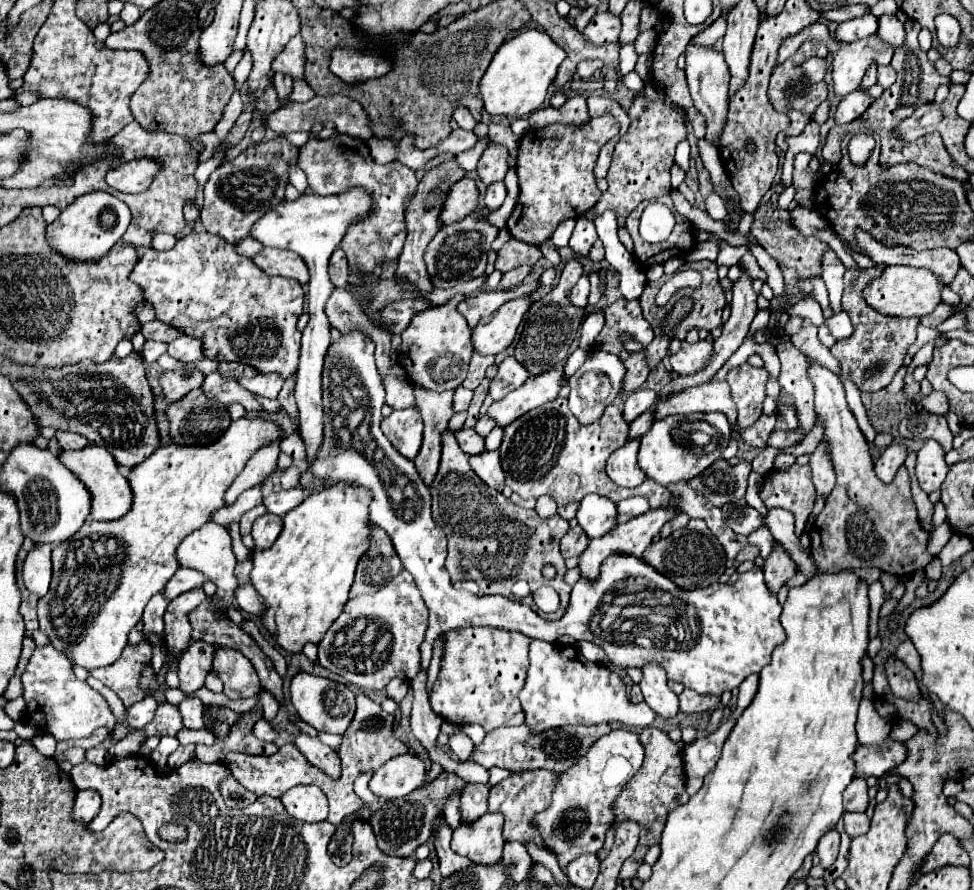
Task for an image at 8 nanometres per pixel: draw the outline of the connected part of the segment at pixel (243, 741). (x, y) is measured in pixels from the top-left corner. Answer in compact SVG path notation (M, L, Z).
M256 705L252 713L246 713L236 725L232 725L230 737L224 743L220 743L218 749L222 753L238 751L238 753L248 753L248 755L272 755L272 753L276 753L278 747L274 743L266 743L266 741L252 737L254 719L260 719L260 717L262 717L262 709Z

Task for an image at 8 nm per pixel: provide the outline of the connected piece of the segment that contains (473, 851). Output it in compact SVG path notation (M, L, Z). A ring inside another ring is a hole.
M486 813L470 825L460 825L452 837L452 849L480 865L498 863L502 857L502 815Z

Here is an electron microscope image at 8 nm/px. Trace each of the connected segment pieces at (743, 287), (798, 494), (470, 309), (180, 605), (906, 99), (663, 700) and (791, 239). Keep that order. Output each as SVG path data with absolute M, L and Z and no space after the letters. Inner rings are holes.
M740 269L740 277L734 281L734 287L732 287L732 313L730 313L730 319L728 319L728 321L724 323L724 327L722 327L722 335L720 335L720 337L716 339L716 343L714 343L714 355L710 357L708 365L706 365L702 371L698 371L696 375L686 375L686 377L680 377L678 381L672 381L672 383L666 385L658 395L660 395L660 397L666 397L666 395L670 395L670 393L674 393L674 391L682 391L682 389L686 389L686 387L694 387L694 385L706 383L706 381L724 365L724 361L740 347L740 343L742 343L744 337L748 335L750 323L752 323L756 311L758 311L758 307L756 307L756 293L754 293L754 289L752 289L752 279L750 279L750 275L746 273L746 269Z
M808 465L776 469L764 479L760 497L766 507L782 507L792 511L796 517L796 535L802 535L816 499L816 491L812 491L812 469Z
M526 279L522 285L514 287L512 291L502 291L502 289L498 289L498 291L482 291L482 293L478 293L478 295L474 295L474 297L462 299L456 309L466 317L470 329L474 329L476 323L478 323L482 317L492 315L492 313L494 313L500 305L504 305L508 299L516 299L516 297L520 297L520 295L524 295L524 293L530 293L530 291L534 289L534 285L536 285L534 281Z
M198 587L168 603L168 609L164 613L164 623L166 623L166 645L168 649L172 649L172 653L180 653L188 647L192 631L188 623L188 611L196 609L204 599L206 593Z
M908 19L906 21L906 45L900 51L894 51L894 57L892 57L892 67L904 67L904 69L898 71L896 83L892 85L894 87L892 95L896 99L896 103L894 103L896 107L916 107L916 105L930 103L934 99L934 91L940 85L950 85L950 77L938 75L934 65L928 61L926 53L920 49L920 45L918 45L918 31L920 31L920 25L916 21Z
M650 663L642 667L642 681L640 689L644 695L644 701L652 707L652 711L662 719L672 719L678 713L678 697L672 693L672 689L666 683L666 673Z
M768 203L768 205L764 205L764 207L758 207L758 209L754 211L754 223L752 223L750 233L758 239L758 243L760 243L760 245L778 261L778 265L780 265L780 271L782 271L786 283L788 297L786 299L774 297L770 301L770 304L774 312L784 312L787 308L805 298L798 287L798 279L802 279L802 277L808 279L808 277L820 275L820 257L822 257L822 253L826 251L828 245L822 243L822 241L818 241L816 237L804 237L804 235L800 235L800 233L788 223L788 211L780 209L778 205L772 205L772 203Z

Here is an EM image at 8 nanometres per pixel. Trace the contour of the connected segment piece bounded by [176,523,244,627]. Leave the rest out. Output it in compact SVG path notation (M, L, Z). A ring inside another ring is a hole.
M206 523L204 527L196 529L192 535L188 535L178 551L178 561L182 567L190 567L190 569L196 569L200 573L204 573L218 589L216 589L216 595L220 599L224 599L228 605L227 614L232 621L234 621L239 627L241 627L244 616L241 612L234 608L232 605L232 591L238 587L236 583L236 577L234 577L234 565L236 565L236 557L234 557L234 551L232 551L232 537L230 537L230 531L218 523Z

